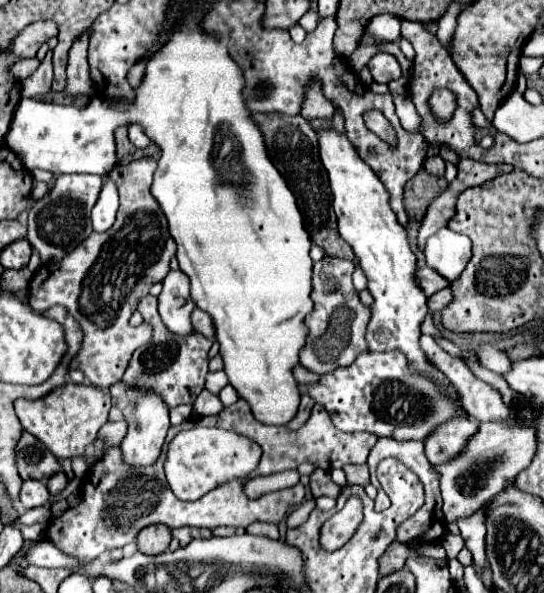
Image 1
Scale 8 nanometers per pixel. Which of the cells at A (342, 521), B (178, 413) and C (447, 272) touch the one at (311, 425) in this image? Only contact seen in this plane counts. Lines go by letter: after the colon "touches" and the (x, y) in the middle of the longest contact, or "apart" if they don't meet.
A: apart
B: touches (181, 423)
C: apart

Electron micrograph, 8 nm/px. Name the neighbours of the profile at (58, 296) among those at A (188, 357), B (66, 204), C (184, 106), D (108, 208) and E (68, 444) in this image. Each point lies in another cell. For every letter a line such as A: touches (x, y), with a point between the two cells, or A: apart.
A: touches (139, 347)
B: touches (69, 251)
C: touches (160, 207)
D: touches (117, 209)
E: touches (94, 385)

